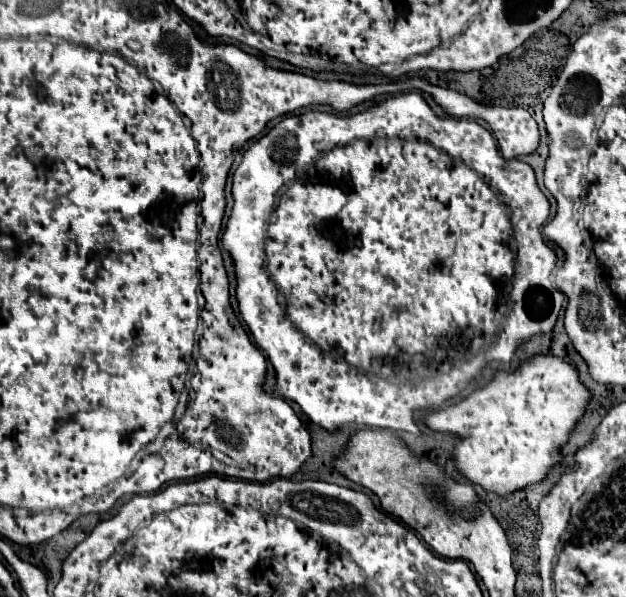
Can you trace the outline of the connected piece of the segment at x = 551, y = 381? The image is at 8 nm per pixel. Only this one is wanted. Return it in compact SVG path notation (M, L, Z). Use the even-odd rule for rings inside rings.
M536 356L534 360L520 364L514 374L498 374L490 384L472 392L460 404L450 404L440 412L432 412L426 416L426 424L436 432L454 432L462 438L454 450L454 460L456 468L468 480L484 486L486 490L508 496L514 490L540 482L554 464L564 466L560 446L568 440L576 420L584 414L588 398L590 394L576 380L576 370L570 364L554 356Z

